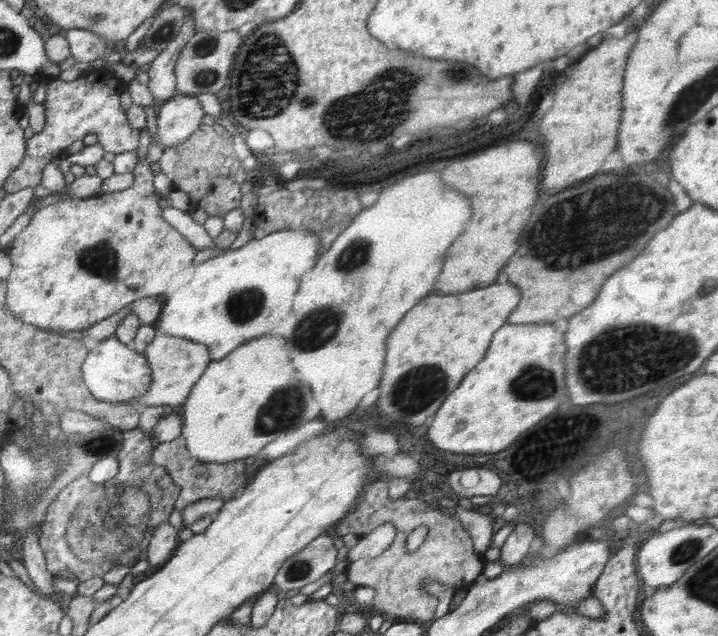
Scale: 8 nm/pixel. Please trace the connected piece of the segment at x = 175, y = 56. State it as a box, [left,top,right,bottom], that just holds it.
[149,10,197,104]

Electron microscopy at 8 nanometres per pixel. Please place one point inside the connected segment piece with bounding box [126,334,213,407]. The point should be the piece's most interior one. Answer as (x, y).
(178, 364)

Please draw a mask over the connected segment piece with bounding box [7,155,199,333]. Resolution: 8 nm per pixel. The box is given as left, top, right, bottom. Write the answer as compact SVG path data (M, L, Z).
M140 155L140 161L134 172L135 183L131 188L124 191L116 191L111 194L97 196L88 200L65 200L55 203L54 205L42 208L38 214L34 216L33 223L25 228L16 241L14 246L7 251L14 262L14 271L9 276L9 293L7 302L12 311L24 322L40 326L43 329L52 331L68 332L88 330L92 326L96 326L99 322L118 314L118 311L124 310L129 304L136 300L142 300L149 296L158 296L165 294L166 290L170 288L170 284L176 275L184 272L186 268L190 268L194 264L194 258L198 256L198 251L192 241L188 240L180 230L177 230L166 218L164 218L163 208L160 207L160 195L156 190L156 172L152 170L152 162L147 157Z

